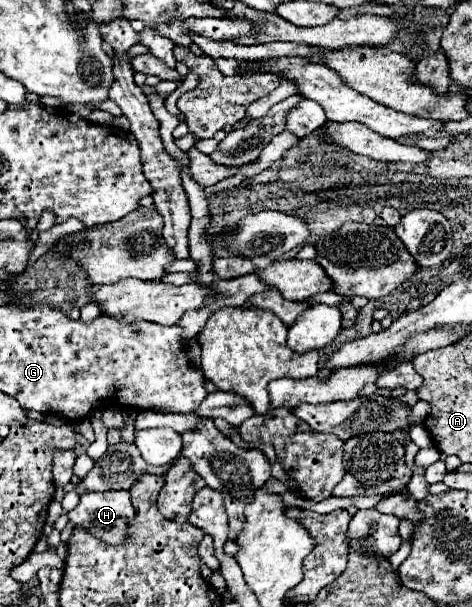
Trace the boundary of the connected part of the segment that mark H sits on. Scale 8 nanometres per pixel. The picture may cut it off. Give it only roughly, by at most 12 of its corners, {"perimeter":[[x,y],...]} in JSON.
{"perimeter":[[86,491],[68,513],[108,545],[134,521],[128,491]]}

